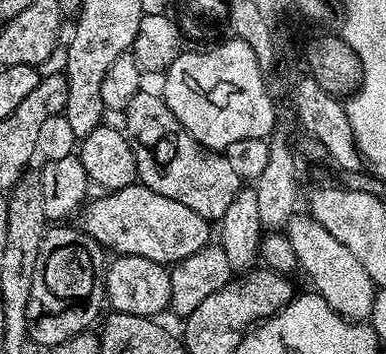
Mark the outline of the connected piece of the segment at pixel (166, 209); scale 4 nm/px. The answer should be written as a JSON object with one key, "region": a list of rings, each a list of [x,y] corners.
{"region":[[[138,182],[116,192],[104,191],[93,200],[82,209],[81,227],[104,250],[112,248],[112,253],[137,254],[153,258],[158,264],[174,266],[212,243],[212,225],[197,210],[189,210],[189,206],[181,206],[181,202],[173,202],[173,198],[165,198],[165,194],[157,194],[157,190],[149,190]]]}

